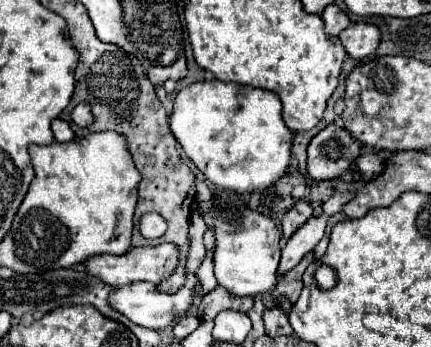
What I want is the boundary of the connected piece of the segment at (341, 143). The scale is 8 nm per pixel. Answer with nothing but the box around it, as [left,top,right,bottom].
[307,124,361,180]

